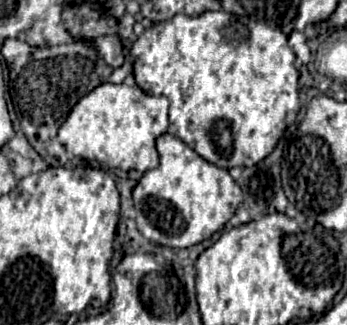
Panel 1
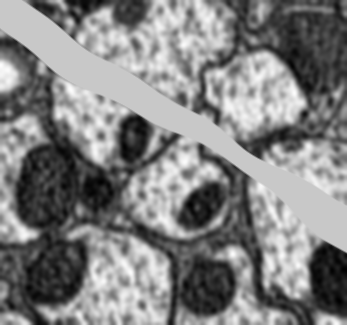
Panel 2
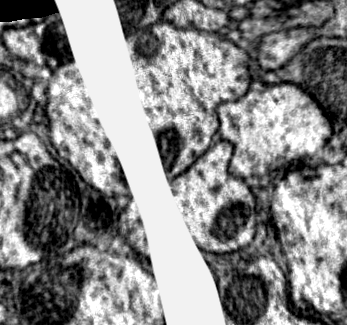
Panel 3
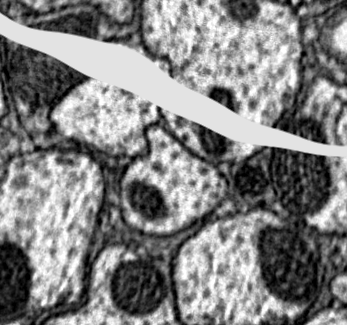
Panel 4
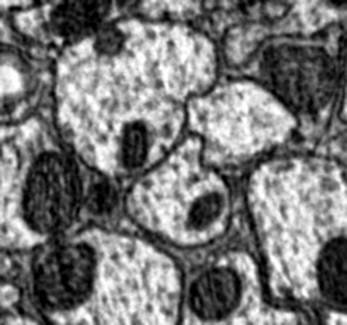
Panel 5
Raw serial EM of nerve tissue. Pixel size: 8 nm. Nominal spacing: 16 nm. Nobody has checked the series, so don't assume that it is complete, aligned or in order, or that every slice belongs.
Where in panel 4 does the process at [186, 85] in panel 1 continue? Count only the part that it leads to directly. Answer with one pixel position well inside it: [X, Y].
[233, 59]

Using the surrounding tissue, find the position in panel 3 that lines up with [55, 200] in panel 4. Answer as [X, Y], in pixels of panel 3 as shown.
[318, 214]

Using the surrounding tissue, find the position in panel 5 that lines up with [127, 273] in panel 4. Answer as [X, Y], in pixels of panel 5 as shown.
[225, 277]

